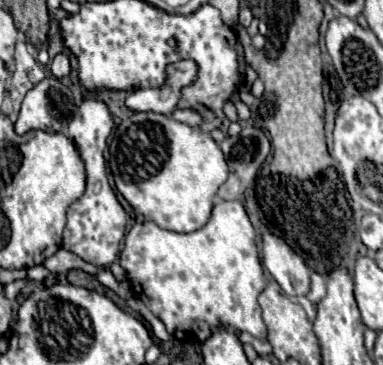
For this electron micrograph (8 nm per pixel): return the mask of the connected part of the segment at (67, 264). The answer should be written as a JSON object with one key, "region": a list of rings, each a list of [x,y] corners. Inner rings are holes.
{"region":[[[60,248],[60,250],[56,252],[56,256],[48,258],[48,260],[44,262],[44,266],[46,266],[52,274],[68,274],[68,272],[74,270],[74,268],[80,268],[80,270],[86,270],[86,272],[90,272],[90,274],[96,274],[96,268],[94,268],[92,264],[84,262],[82,258],[78,258],[76,254],[68,252],[68,250],[64,250],[64,248]]]}

